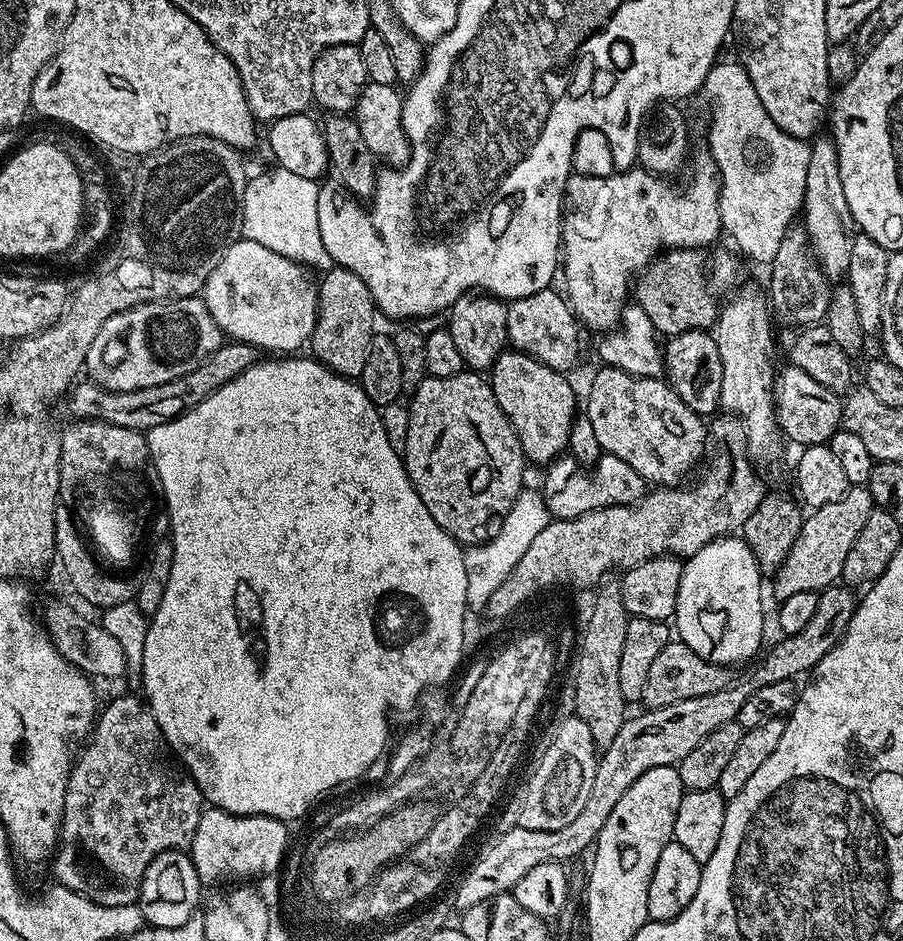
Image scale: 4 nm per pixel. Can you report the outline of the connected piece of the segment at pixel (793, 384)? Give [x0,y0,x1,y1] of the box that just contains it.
[774,366,842,446]

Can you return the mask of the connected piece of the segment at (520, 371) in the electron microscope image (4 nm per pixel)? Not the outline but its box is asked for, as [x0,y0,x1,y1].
[490,350,578,466]

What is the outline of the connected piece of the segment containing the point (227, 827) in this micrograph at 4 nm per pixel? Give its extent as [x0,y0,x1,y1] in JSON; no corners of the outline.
[190,807,289,885]

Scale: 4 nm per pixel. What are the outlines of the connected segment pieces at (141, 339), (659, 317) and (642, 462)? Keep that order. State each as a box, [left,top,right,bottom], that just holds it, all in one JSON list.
[[84,295,222,392],[634,248,718,338],[586,366,710,486]]

